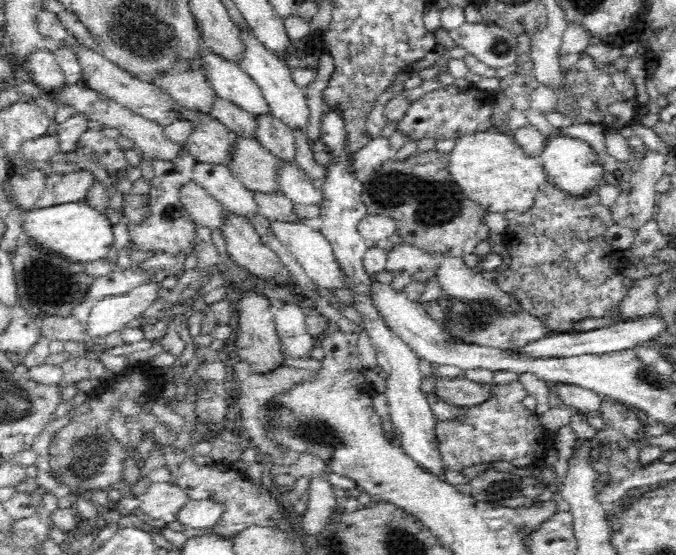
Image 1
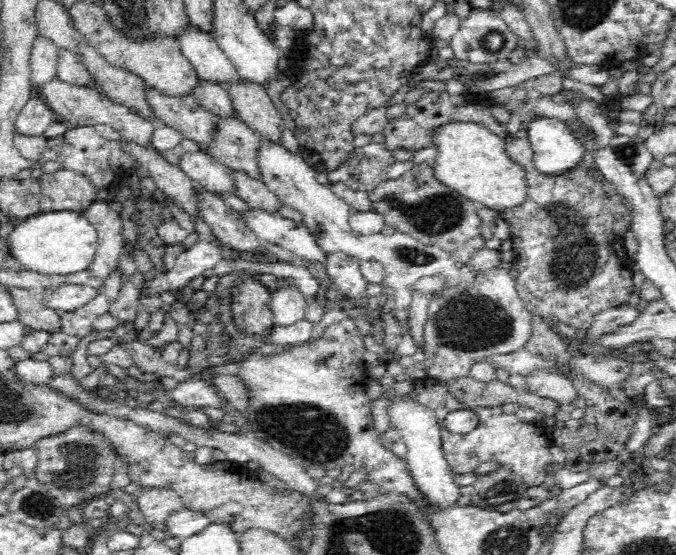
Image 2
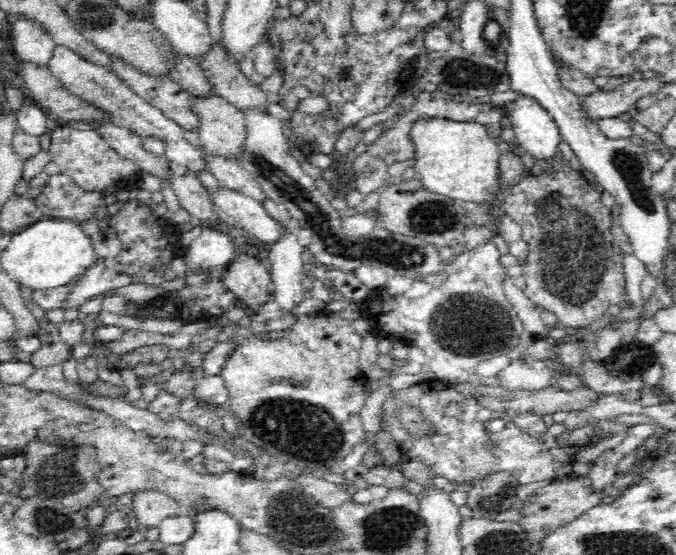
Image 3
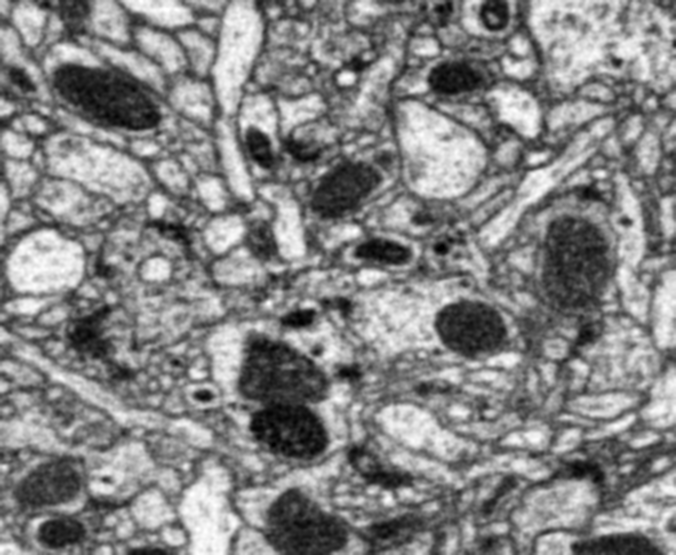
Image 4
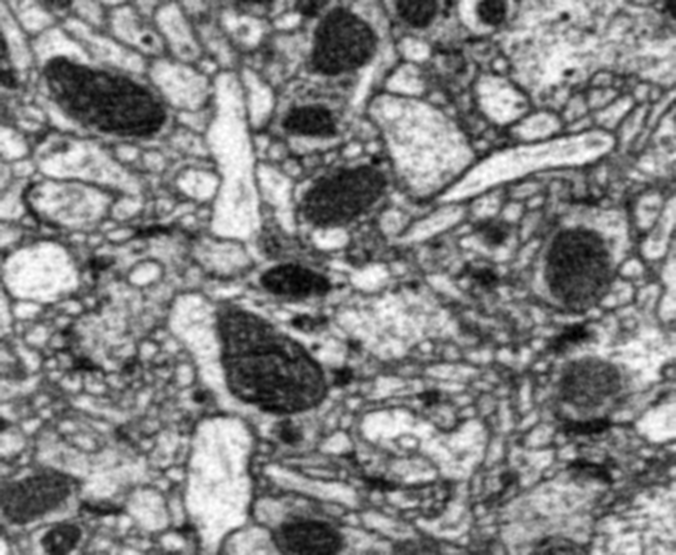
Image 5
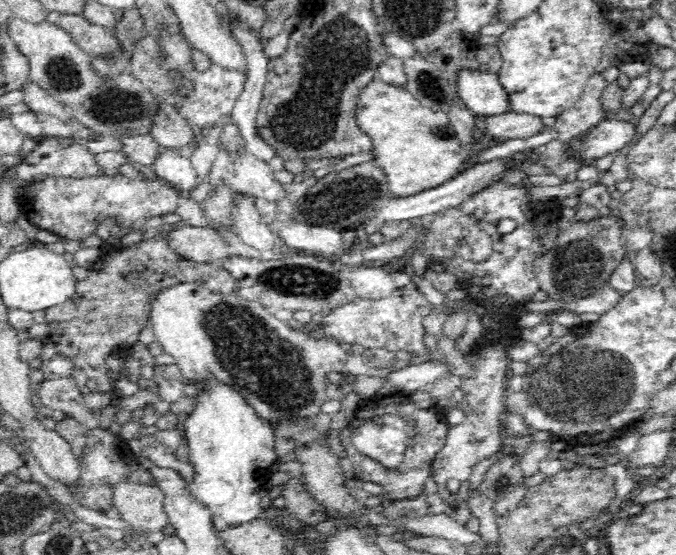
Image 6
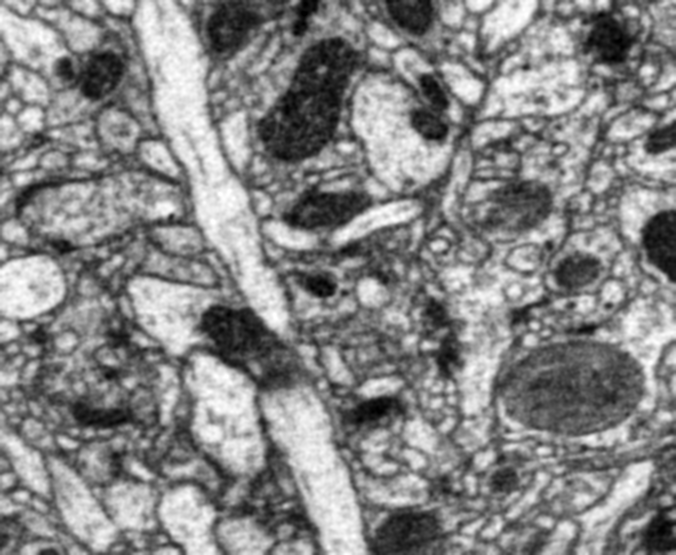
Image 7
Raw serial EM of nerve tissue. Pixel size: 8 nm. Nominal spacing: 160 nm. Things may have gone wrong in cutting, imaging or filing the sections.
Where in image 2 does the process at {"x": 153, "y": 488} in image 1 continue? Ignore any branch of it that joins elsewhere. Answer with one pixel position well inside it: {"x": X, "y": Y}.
{"x": 156, "y": 504}

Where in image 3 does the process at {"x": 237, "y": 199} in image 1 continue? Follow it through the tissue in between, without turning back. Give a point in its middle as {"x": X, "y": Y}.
{"x": 97, "y": 86}

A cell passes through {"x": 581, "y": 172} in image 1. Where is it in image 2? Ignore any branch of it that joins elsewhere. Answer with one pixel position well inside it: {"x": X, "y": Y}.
{"x": 555, "y": 150}

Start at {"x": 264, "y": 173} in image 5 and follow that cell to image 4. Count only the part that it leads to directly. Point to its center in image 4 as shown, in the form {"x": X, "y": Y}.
{"x": 287, "y": 228}

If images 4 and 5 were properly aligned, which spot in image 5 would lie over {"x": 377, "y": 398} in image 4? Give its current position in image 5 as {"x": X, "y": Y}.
{"x": 377, "y": 398}

